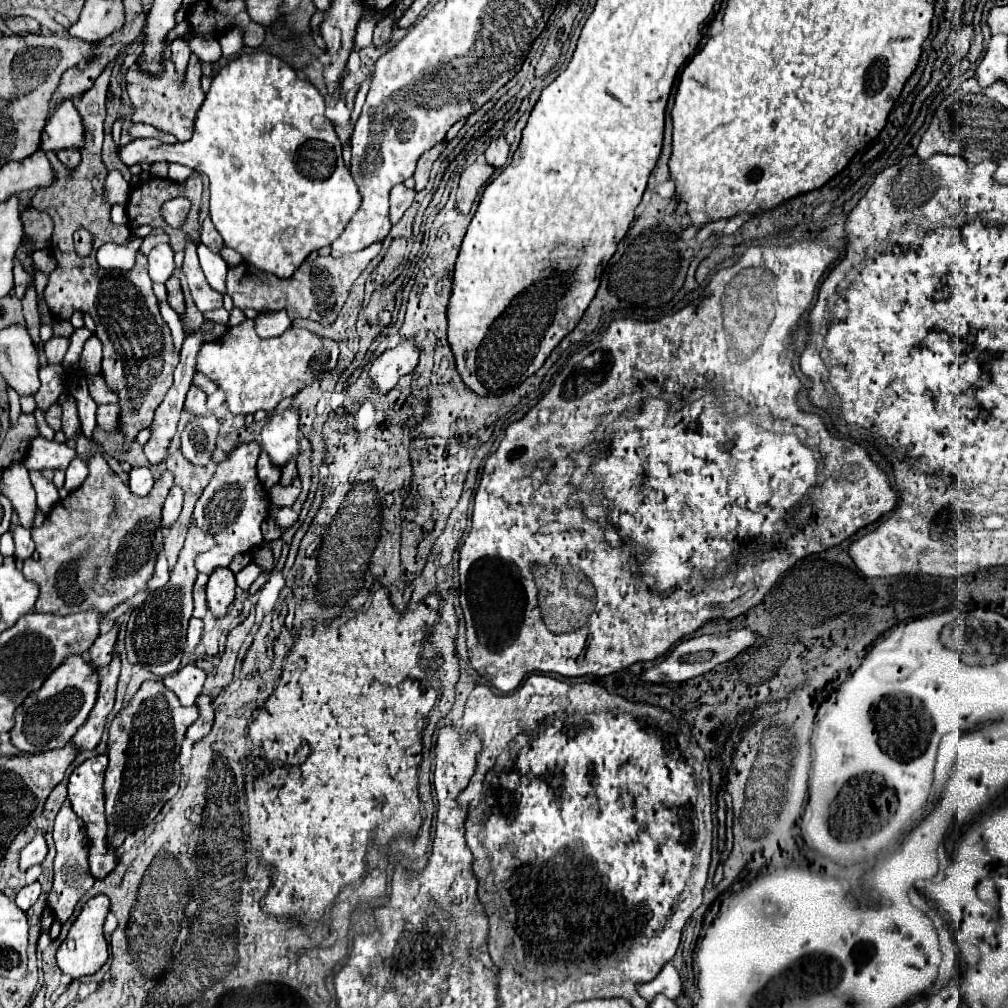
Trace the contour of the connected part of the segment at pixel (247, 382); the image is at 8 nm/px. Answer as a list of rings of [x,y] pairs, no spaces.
[[[247,319],[241,325],[229,327],[217,341],[205,343],[197,357],[197,371],[203,371],[227,393],[231,413],[253,415],[259,409],[271,411],[281,401],[291,399],[301,389],[315,383],[323,373],[335,369],[339,343],[319,337],[309,329],[291,325],[283,335],[263,339],[255,331],[255,321]]]

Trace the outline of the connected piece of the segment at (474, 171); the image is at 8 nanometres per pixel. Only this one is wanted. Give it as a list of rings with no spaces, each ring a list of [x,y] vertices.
[[[475,161],[461,173],[459,189],[457,189],[457,209],[461,213],[467,213],[479,193],[479,189],[491,179],[495,167],[491,167],[485,161]]]

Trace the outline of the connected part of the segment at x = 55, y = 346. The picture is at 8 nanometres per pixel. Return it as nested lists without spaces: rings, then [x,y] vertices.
[[[51,337],[43,345],[43,351],[45,351],[45,357],[47,357],[49,363],[61,363],[67,349],[69,349],[69,339],[67,337]]]

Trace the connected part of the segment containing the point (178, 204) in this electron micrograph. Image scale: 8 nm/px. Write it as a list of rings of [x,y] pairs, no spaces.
[[[175,197],[175,199],[169,199],[163,203],[161,215],[171,227],[181,227],[187,217],[189,207],[191,207],[191,203],[185,197]]]

